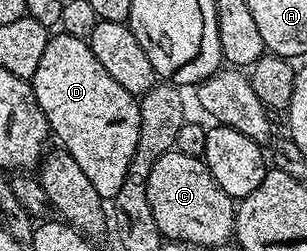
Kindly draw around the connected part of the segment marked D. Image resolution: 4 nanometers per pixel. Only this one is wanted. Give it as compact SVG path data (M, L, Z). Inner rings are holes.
M58 32L51 37L44 57L32 79L38 106L50 125L50 133L59 138L61 149L67 150L80 164L80 172L88 176L92 188L103 200L113 200L128 176L128 164L136 152L140 132L139 99L124 92L108 72L92 56L89 41Z

